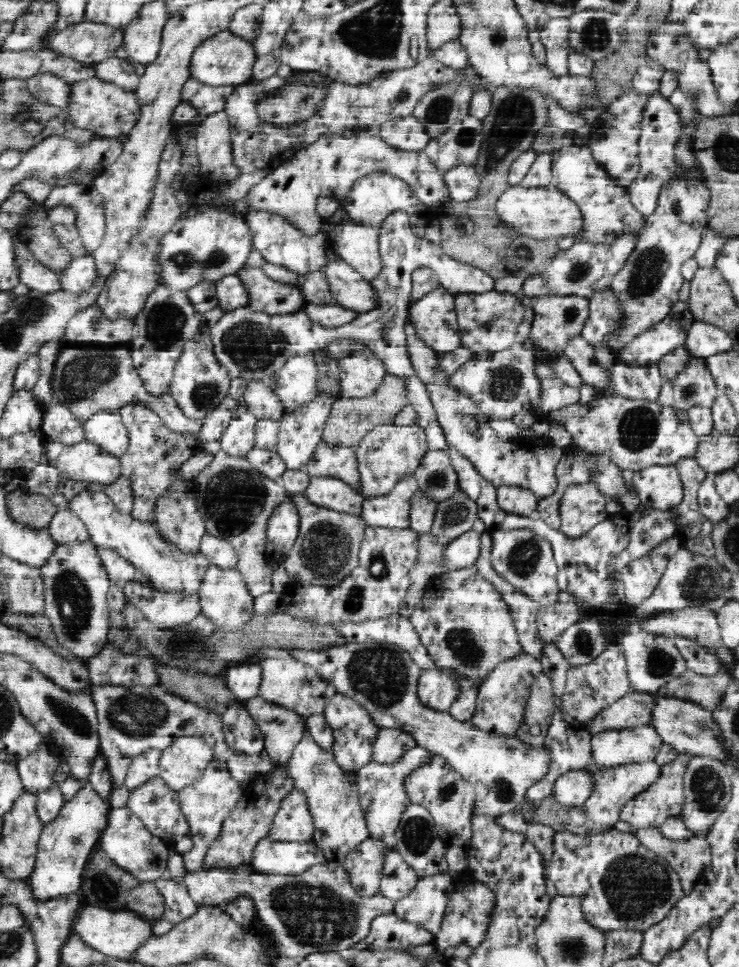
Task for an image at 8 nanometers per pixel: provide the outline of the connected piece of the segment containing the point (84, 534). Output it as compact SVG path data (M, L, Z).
M58 508L46 529L49 537L58 546L76 542L92 542L90 531L72 508Z

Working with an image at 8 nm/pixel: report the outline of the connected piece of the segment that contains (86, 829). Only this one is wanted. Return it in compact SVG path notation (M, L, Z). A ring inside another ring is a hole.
M90 779L79 781L80 788L74 798L65 802L53 822L42 827L32 870L25 878L29 898L36 905L44 905L54 898L63 900L72 894L80 893L86 863L107 825L112 810L110 802L103 798Z

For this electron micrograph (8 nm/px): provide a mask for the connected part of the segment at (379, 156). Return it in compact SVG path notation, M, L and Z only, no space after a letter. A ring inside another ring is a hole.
M358 131L324 135L298 149L290 158L273 168L256 186L250 189L250 210L266 211L281 216L282 220L308 238L320 236L326 221L318 214L320 198L341 200L345 190L360 175L370 171L390 171L408 182L420 201L430 210L448 200L441 171L434 166L425 151L410 152L390 146L377 132Z

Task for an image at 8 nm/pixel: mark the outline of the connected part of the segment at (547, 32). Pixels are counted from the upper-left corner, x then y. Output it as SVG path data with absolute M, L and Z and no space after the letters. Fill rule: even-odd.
M553 18L539 31L539 41L546 50L545 69L551 78L568 76L569 18Z

